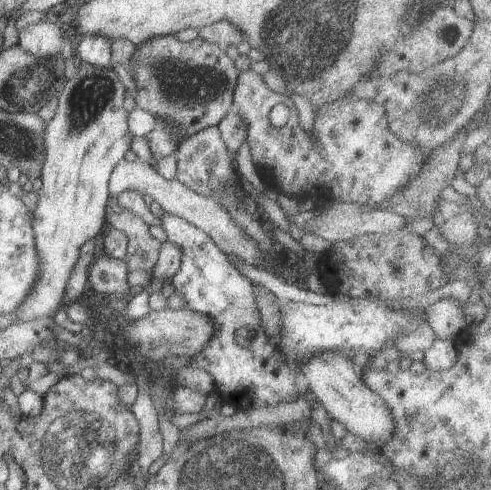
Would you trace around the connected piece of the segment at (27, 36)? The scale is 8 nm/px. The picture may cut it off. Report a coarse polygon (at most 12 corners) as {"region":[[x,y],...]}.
{"region":[[47,20],[18,31],[23,52],[61,55],[67,28]]}

